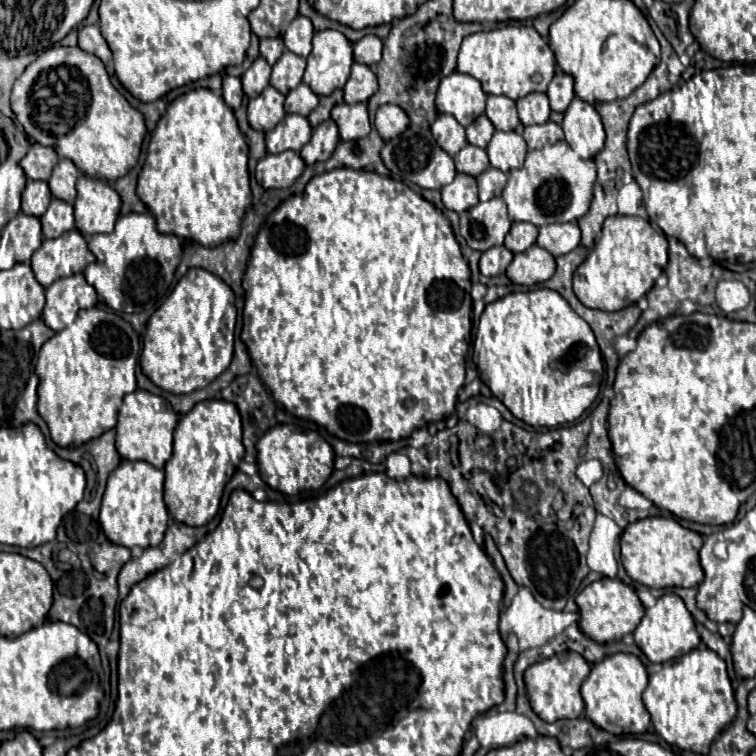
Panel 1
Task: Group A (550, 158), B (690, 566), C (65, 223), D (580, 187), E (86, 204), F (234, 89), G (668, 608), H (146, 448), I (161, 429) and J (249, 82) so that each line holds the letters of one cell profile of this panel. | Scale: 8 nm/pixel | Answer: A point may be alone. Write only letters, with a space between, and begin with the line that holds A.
A D
B
C
E
F
G
H I
J

